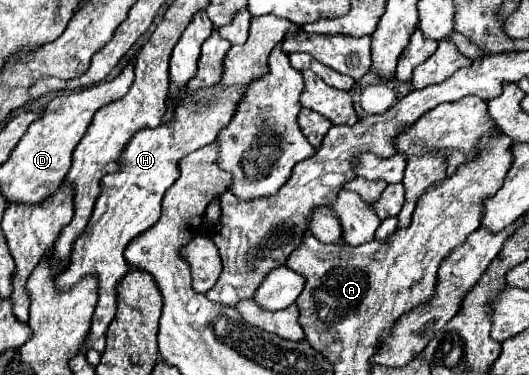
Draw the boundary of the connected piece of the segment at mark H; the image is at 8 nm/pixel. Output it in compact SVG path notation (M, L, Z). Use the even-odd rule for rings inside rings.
M260 16L252 18L250 26L250 38L242 46L232 46L228 50L228 56L224 60L224 76L220 84L208 90L198 90L194 96L188 96L188 92L182 92L182 98L178 102L178 108L174 112L174 122L162 124L158 128L144 128L126 146L122 152L122 168L114 174L108 174L102 180L102 194L98 196L98 202L92 210L90 222L86 224L86 230L80 234L80 238L72 246L70 254L70 268L62 272L56 280L58 288L64 290L66 286L74 286L78 280L82 280L86 274L96 274L100 278L100 300L92 318L92 330L86 338L86 348L94 344L100 336L106 334L114 314L116 314L116 288L122 282L124 274L130 270L124 260L124 250L128 242L146 232L150 226L154 226L160 218L160 202L164 198L164 192L178 180L180 160L206 146L212 144L218 136L218 130L222 126L228 126L230 118L234 116L234 110L238 108L238 102L242 98L242 90L258 78L264 76L268 70L268 56L274 46L290 34L290 30L300 30L302 26L294 26L292 22L280 20L276 16Z

